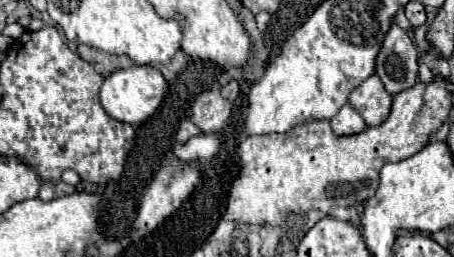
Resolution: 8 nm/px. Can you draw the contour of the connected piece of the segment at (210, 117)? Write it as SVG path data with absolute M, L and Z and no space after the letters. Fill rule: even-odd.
M205 90L193 100L189 120L203 132L217 132L227 126L231 110L233 104L221 98L219 90Z

